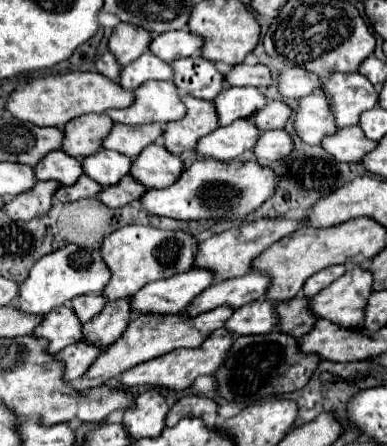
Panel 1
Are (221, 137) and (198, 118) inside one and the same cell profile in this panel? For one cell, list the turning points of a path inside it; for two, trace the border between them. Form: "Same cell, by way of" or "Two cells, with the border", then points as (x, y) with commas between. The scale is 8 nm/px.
Two cells, with the border (194, 151), (196, 144), (198, 143), (198, 140), (200, 138), (203, 138), (205, 135), (212, 133), (215, 129), (217, 129), (218, 126)

